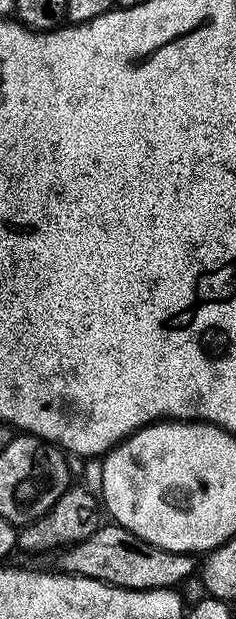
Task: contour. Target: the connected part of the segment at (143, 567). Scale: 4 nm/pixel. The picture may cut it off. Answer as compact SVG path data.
M116 532L113 538L103 534L91 543L92 558L88 558L87 548L80 546L84 544L71 547L71 569L77 575L98 578L101 582L110 582L113 586L124 587L125 590L154 590L154 584L161 588L175 587L175 582L182 581L192 570L194 558L191 554L172 554L169 550L160 550L157 546L151 546L149 542L142 542L124 532Z

